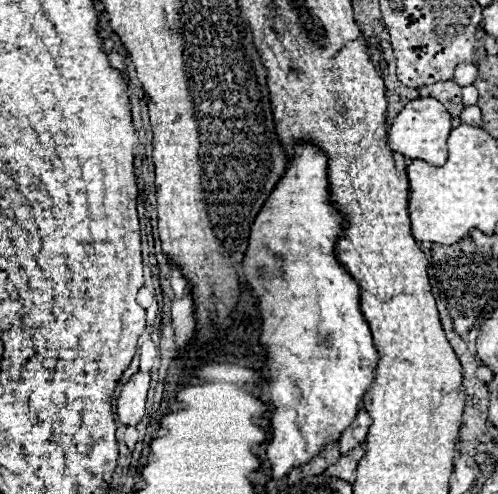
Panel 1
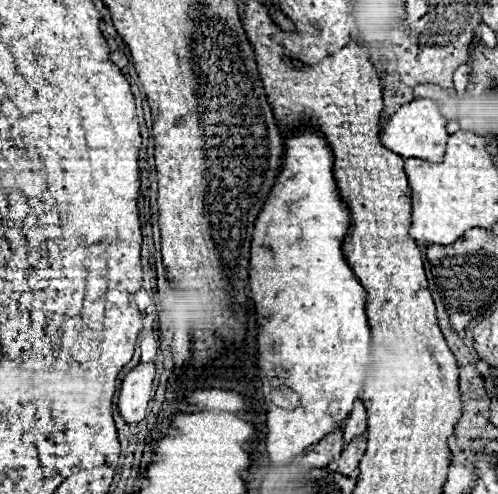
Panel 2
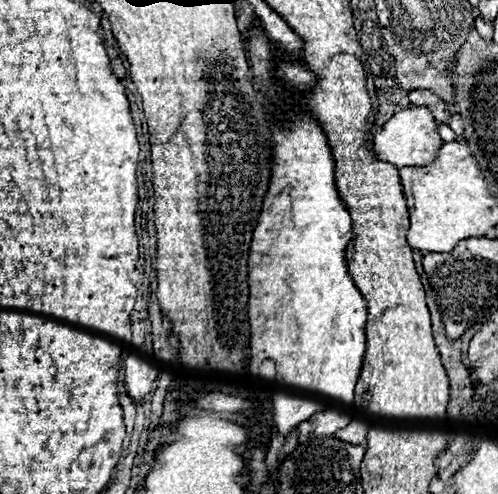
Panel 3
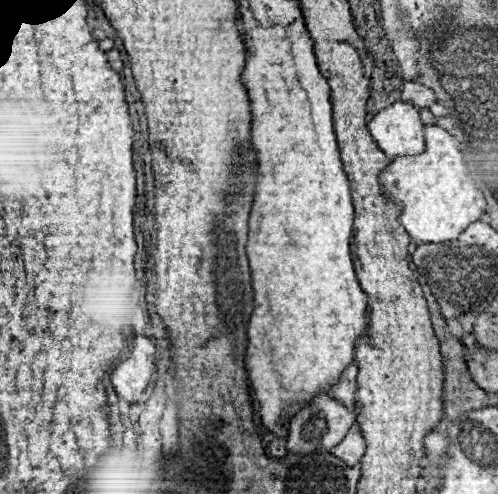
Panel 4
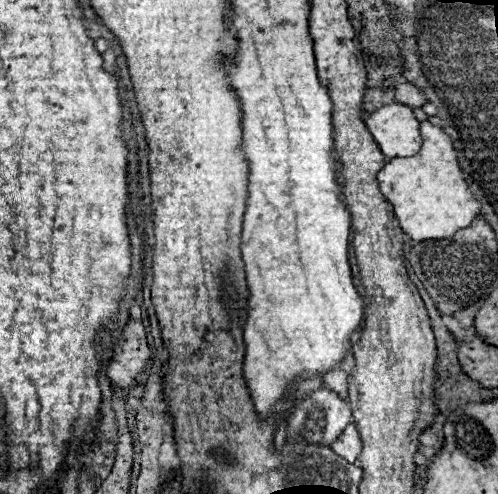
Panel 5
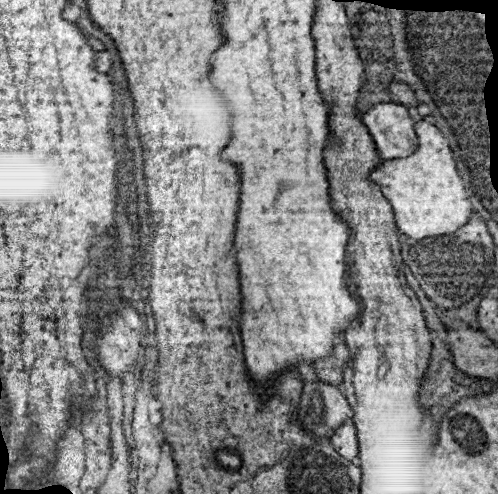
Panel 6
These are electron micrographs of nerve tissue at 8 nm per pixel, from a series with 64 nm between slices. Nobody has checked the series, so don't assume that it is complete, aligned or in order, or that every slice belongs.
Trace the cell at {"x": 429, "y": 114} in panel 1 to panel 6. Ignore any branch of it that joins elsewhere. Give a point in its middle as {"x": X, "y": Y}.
{"x": 392, "y": 129}

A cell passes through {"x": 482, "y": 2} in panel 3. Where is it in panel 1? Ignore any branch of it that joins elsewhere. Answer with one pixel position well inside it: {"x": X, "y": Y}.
{"x": 496, "y": 17}

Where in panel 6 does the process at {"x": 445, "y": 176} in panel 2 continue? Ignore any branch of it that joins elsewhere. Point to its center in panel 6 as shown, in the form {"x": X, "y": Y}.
{"x": 428, "y": 196}

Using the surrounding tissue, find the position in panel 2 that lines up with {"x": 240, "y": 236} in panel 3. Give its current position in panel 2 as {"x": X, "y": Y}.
{"x": 243, "y": 223}

